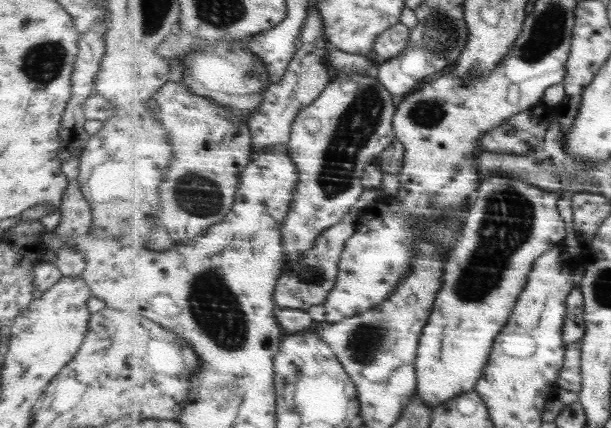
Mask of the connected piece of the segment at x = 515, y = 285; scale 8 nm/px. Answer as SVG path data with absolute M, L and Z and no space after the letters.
M493 175L483 180L473 205L468 210L467 225L447 263L444 287L440 290L431 321L425 327L419 358L419 395L434 411L454 398L474 391L485 376L496 338L503 333L520 296L527 289L536 262L548 251L563 245L568 237L566 221L558 211L561 194L548 192L535 184L506 175Z

